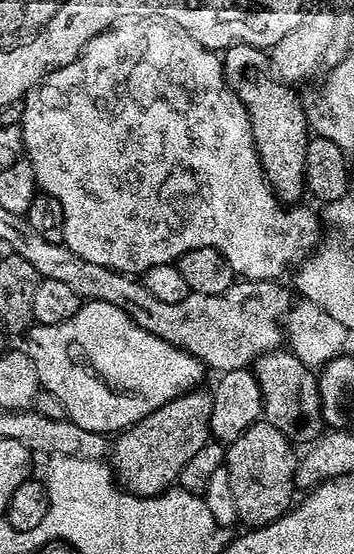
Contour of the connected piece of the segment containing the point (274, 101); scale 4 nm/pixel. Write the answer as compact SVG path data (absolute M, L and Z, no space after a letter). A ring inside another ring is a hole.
M236 44L227 46L221 55L224 80L240 96L240 104L248 112L252 124L252 140L256 144L258 159L264 176L279 203L298 204L306 194L304 152L310 143L312 131L306 120L303 99L297 89L276 79L271 73L269 53L261 46Z

